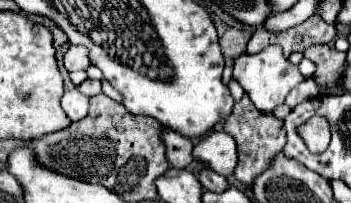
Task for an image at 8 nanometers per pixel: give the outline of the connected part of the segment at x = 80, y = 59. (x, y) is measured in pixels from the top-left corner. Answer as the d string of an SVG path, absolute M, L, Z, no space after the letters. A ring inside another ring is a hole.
M71 45L69 51L63 57L63 65L67 71L81 71L89 67L89 57L87 57L87 49L83 49L81 45Z

